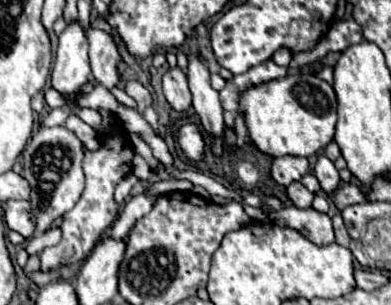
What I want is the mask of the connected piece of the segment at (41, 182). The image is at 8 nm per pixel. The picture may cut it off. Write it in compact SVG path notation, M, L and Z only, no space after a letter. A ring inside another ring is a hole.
M65 126L41 128L27 142L23 150L23 178L31 186L29 204L31 204L31 214L35 218L35 232L47 232L55 222L55 218L71 210L81 198L85 188L81 158L83 158L81 142Z

